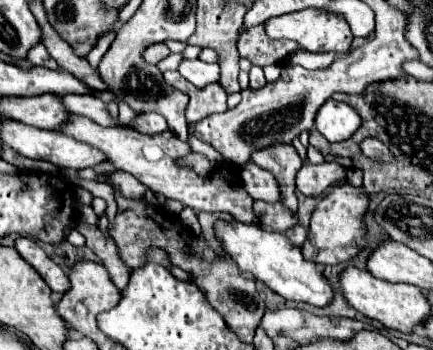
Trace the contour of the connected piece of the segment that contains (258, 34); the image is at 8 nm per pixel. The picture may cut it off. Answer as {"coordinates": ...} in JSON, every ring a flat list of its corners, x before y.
{"coordinates":[[263,25,245,29,239,37,239,55,259,67,283,65,285,57,295,51,301,51,297,43,285,39,269,39]]}

